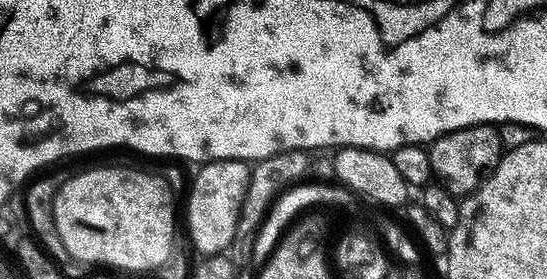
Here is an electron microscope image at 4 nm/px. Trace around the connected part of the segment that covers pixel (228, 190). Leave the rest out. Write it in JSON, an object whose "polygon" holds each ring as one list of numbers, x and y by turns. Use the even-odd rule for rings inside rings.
{"polygon":[[211,160,203,163,202,168,194,176,190,184,190,197,186,200,186,228,190,231,190,240,194,248,203,257,225,253,232,242,232,234,236,234,236,222,240,218,240,206,244,202,244,194,248,190,251,165,244,160]]}

